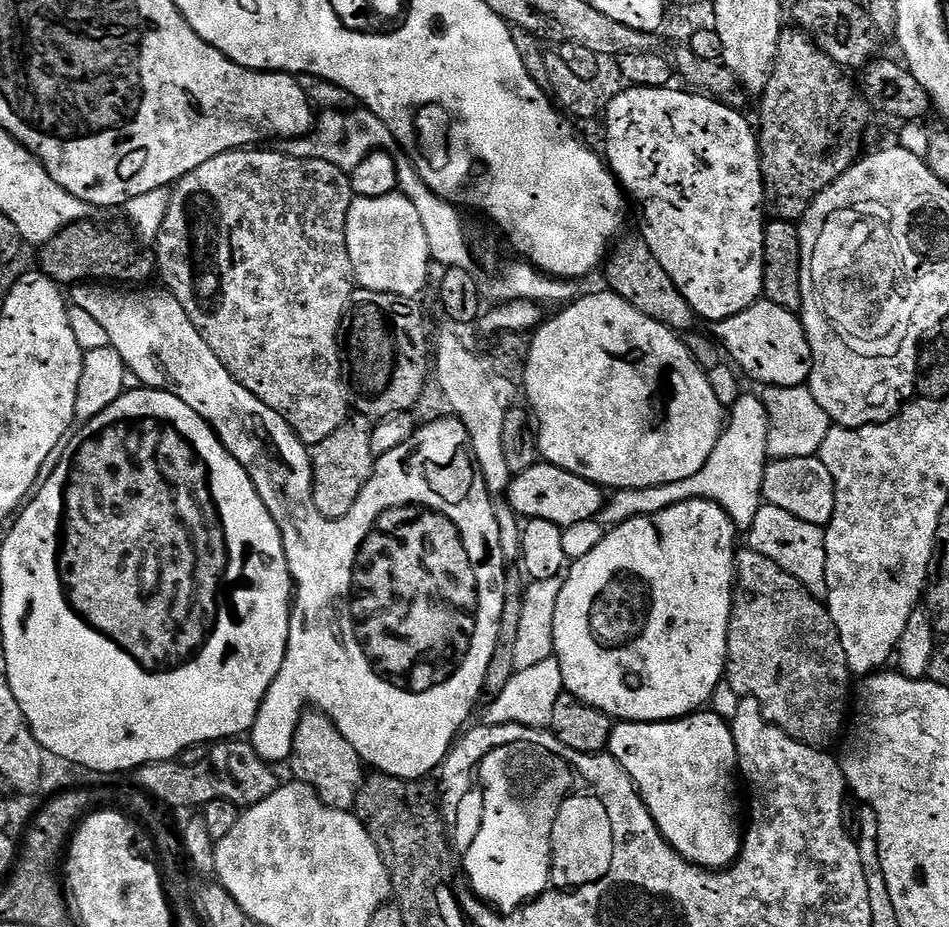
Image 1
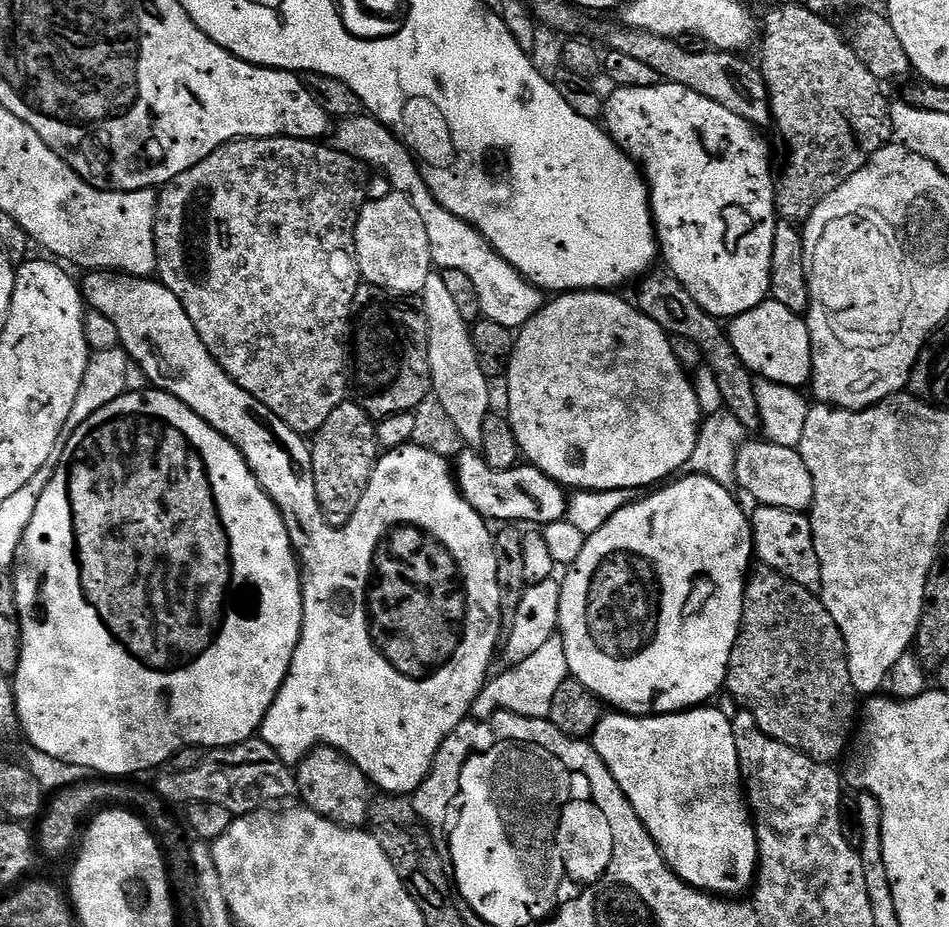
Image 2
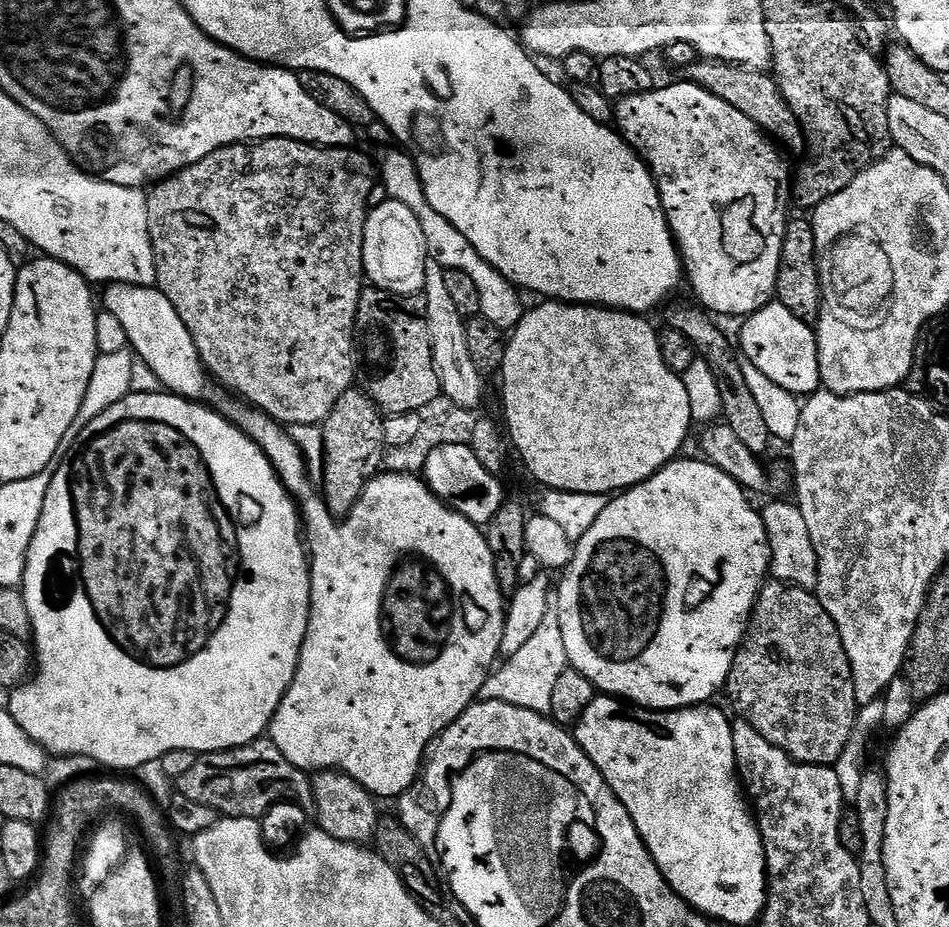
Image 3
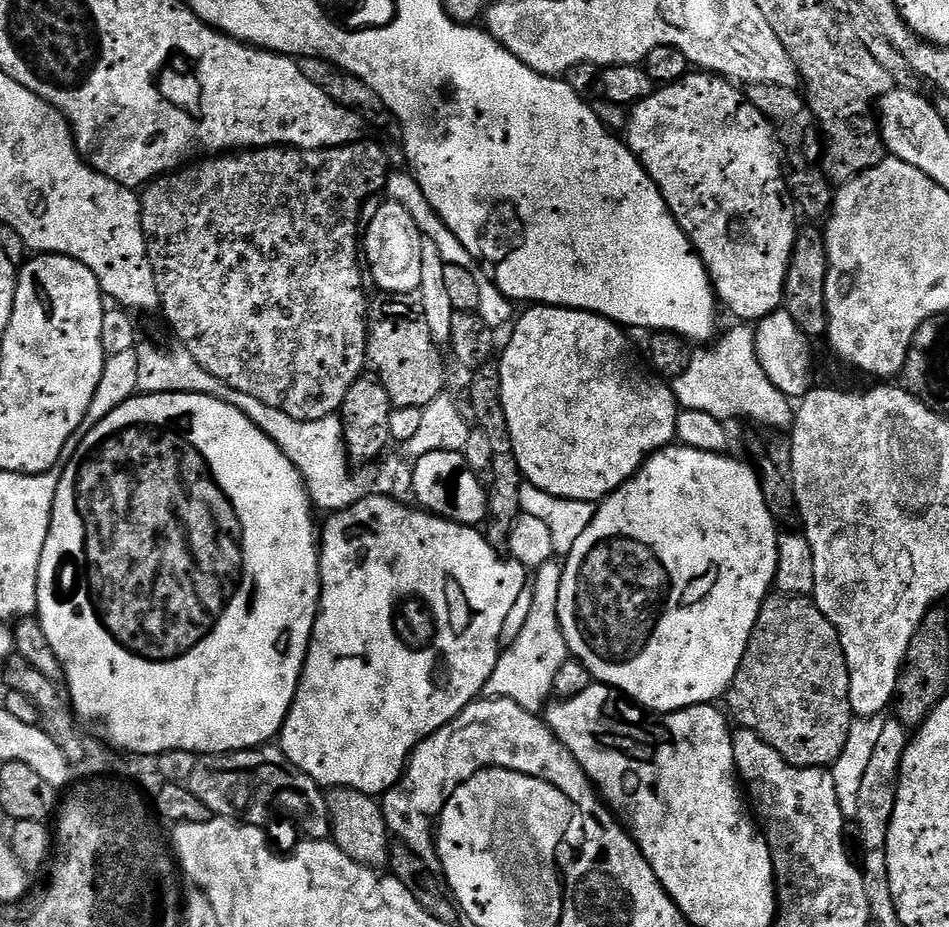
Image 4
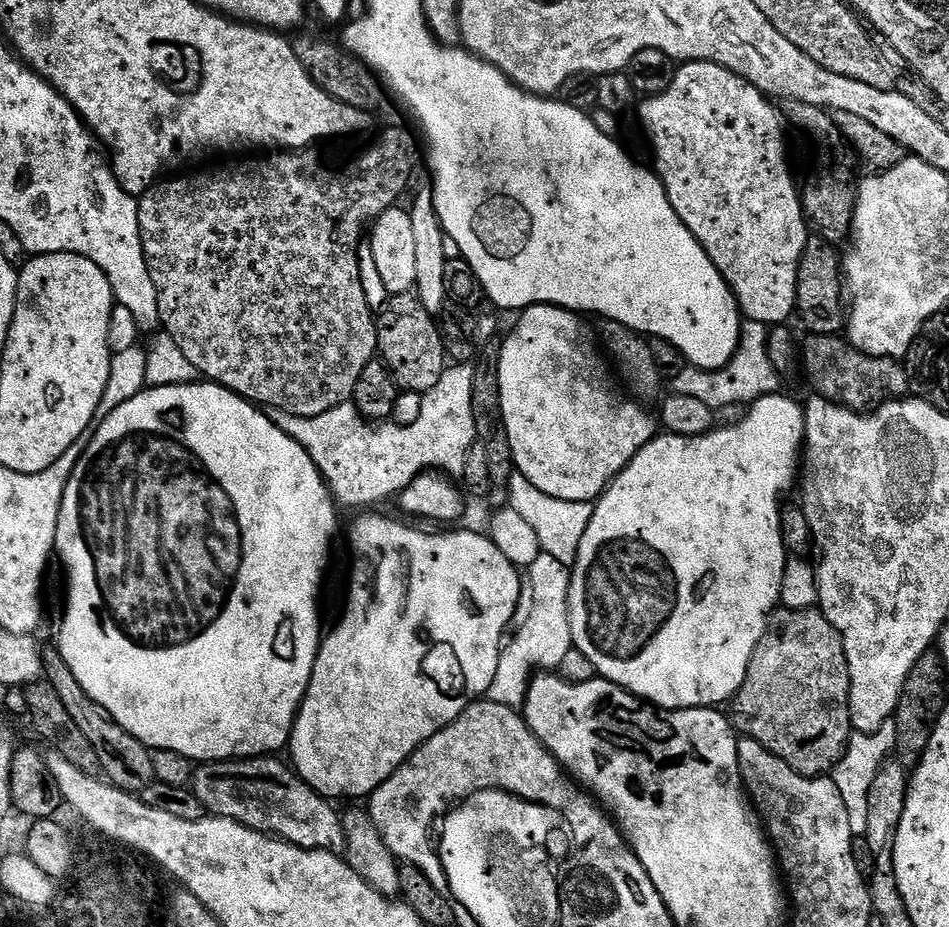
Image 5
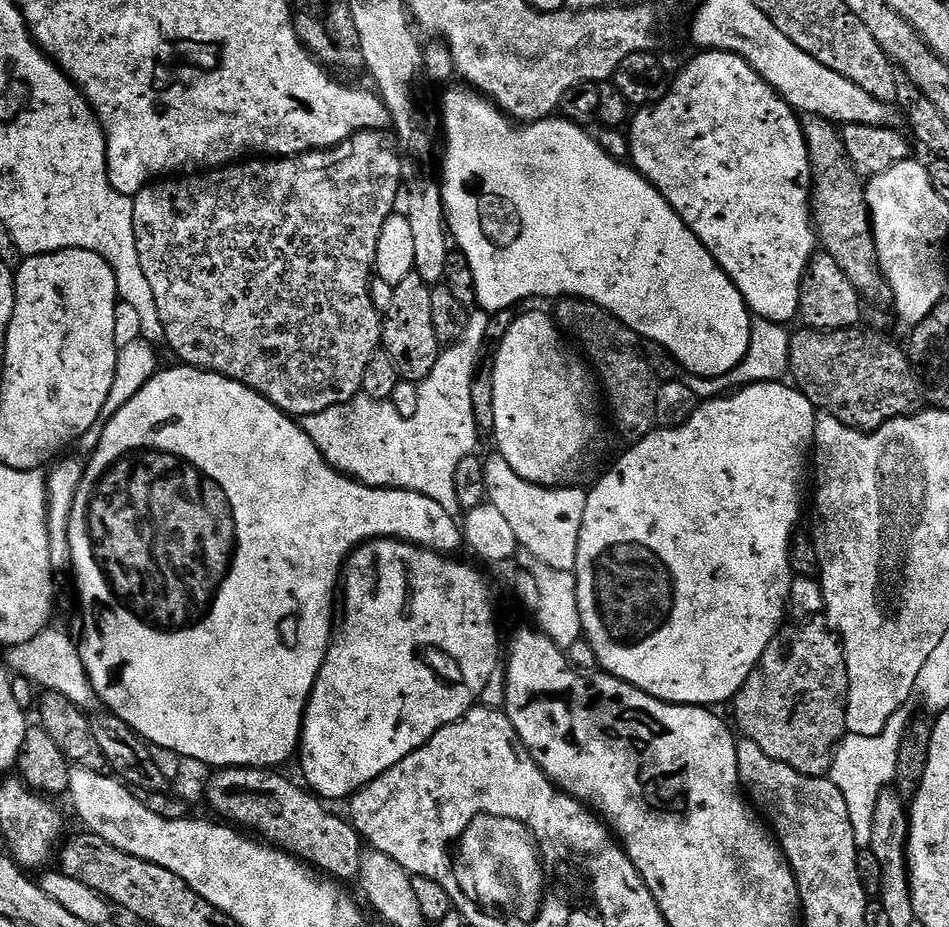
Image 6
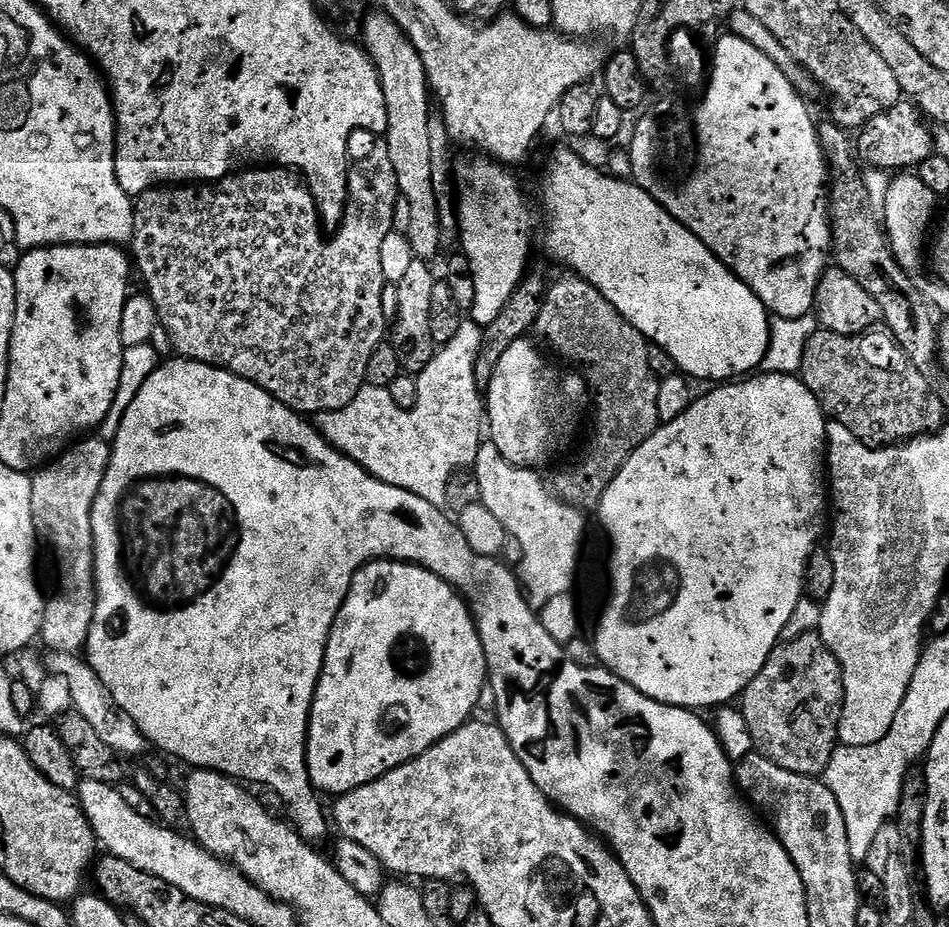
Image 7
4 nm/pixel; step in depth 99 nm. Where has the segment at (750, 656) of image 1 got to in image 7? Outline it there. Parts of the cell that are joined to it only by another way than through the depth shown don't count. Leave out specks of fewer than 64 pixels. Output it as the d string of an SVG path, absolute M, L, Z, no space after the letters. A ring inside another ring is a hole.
M807 632L793 640L784 640L766 658L766 666L746 687L738 700L740 713L750 726L755 751L770 762L803 776L823 777L832 753L838 747L840 718L844 714L844 675L838 658L816 632Z

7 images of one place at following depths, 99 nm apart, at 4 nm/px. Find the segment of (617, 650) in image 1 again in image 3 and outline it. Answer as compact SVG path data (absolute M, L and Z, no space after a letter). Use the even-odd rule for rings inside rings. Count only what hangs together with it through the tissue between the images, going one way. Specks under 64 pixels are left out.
M677 458L665 466L661 472L655 472L649 480L643 480L609 499L606 510L598 514L594 526L586 530L580 540L575 541L572 560L563 569L560 580L560 597L555 597L554 604L560 613L562 642L566 646L568 663L576 668L601 693L617 697L625 702L649 710L675 710L704 706L712 697L727 685L730 666L736 657L736 651L744 640L744 631L748 629L748 620L756 605L760 589L770 576L772 555L770 542L766 538L766 528L755 508L748 499L749 493L730 474L718 470L718 466L708 463L703 458L684 460Z

